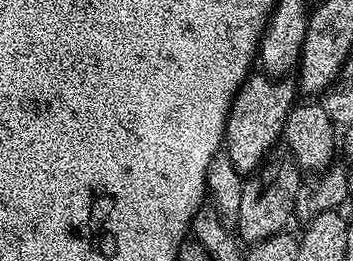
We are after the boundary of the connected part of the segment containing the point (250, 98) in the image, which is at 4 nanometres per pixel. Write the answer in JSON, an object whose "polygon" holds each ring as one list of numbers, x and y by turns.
{"polygon":[[252,73,239,86,231,103,225,132,225,154,243,177,258,172,260,163,272,154,275,142,280,142,287,112,297,99,297,87,287,77,272,77,266,73]]}

